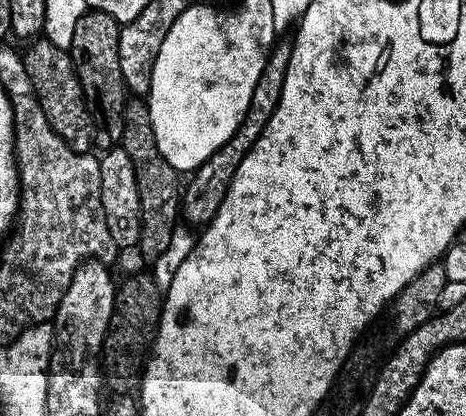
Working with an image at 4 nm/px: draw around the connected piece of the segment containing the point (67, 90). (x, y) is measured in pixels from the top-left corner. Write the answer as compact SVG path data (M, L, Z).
M44 37L36 38L28 47L31 48L27 52L24 50L21 56L24 67L28 71L29 80L36 91L36 97L41 103L41 109L45 109L45 117L49 117L49 125L75 151L90 152L95 142L95 123L91 120L91 110L87 108L87 102L81 89L81 81L75 72L75 62L72 61L66 50L51 44Z

